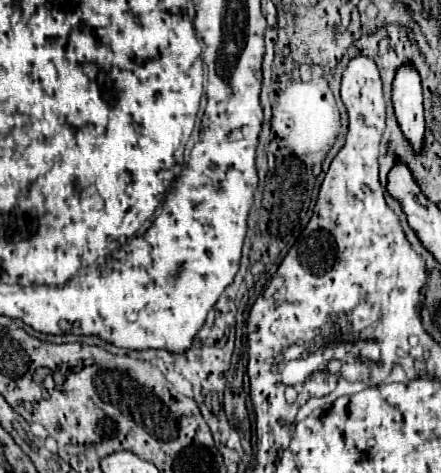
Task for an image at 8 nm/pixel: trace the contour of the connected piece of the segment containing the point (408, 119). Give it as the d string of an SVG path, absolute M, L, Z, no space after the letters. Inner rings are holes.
M402 66L394 78L392 86L394 112L402 134L410 142L416 154L424 148L424 108L422 108L422 86L420 76L414 68Z

